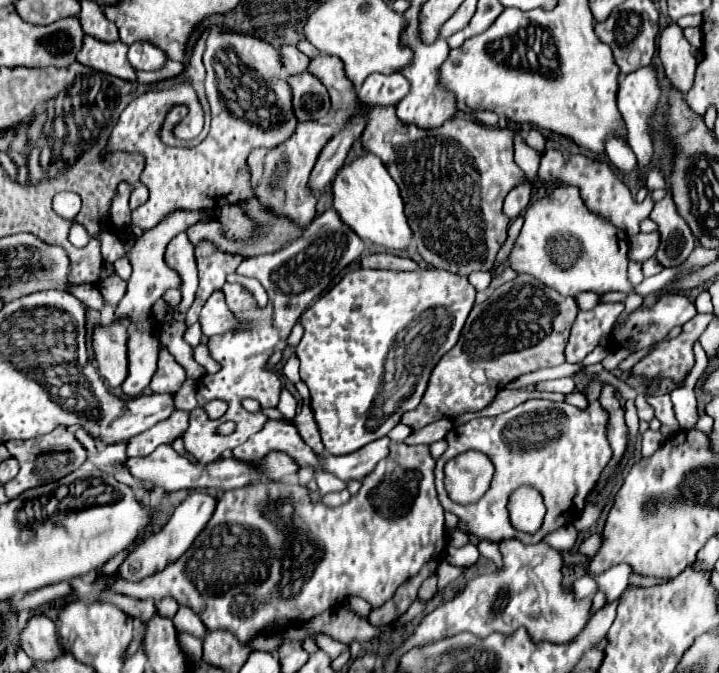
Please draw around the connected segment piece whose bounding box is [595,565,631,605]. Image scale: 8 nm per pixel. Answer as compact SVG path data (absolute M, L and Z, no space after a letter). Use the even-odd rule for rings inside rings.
M617 565L605 571L605 575L601 573L599 577L595 577L595 581L599 583L601 591L607 597L607 605L613 603L615 599L619 599L619 595L627 589L627 579L631 575L631 567L629 565Z

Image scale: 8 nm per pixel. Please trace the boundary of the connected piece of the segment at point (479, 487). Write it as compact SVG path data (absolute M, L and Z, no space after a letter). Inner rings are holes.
M465 451L451 459L445 467L445 483L449 497L457 503L475 503L489 489L493 479L493 463L479 451Z

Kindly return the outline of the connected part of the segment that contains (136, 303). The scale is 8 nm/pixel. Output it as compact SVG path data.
M175 211L175 215L165 215L163 223L159 223L159 225L155 225L153 229L145 231L143 237L135 241L135 247L131 249L129 259L127 259L127 257L119 257L119 259L113 263L115 273L117 273L119 277L123 277L125 281L129 279L129 275L131 275L131 265L133 265L133 275L131 275L131 279L129 279L127 293L125 293L125 297L121 299L121 303L119 303L117 311L115 311L115 317L117 317L117 319L133 319L133 321L143 319L145 315L149 315L151 305L153 305L167 289L171 289L171 287L175 287L175 285L179 287L179 275L177 275L173 269L167 267L167 263L163 261L163 253L165 253L167 243L169 243L177 233L181 233L181 231L185 231L189 225L197 223L197 221L201 219L201 215L203 215L201 211Z

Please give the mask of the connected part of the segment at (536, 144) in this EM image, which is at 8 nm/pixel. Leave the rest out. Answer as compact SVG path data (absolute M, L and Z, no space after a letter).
M531 129L531 131L527 131L527 137L525 137L525 143L529 145L529 147L533 147L535 151L543 151L545 149L545 143L547 143L547 139L537 131L537 129Z

